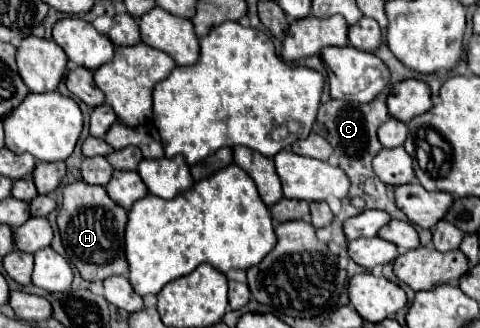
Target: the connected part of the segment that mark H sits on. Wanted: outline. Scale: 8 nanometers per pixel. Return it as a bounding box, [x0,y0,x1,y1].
[58,181,128,281]

